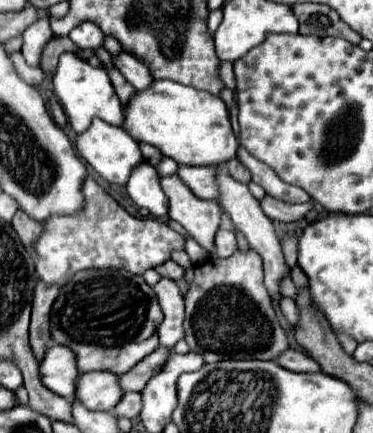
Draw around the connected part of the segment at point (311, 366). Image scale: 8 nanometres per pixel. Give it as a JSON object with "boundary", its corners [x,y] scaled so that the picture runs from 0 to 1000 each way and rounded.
{"boundary":[[[767,808],[740,836],[783,859],[853,859],[853,836],[831,831],[826,818],[799,808]]]}

